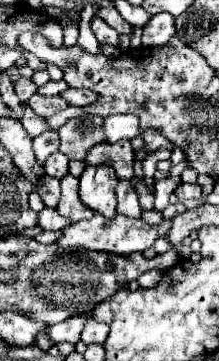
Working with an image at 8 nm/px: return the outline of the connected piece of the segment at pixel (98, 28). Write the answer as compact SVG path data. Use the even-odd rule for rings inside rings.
M98 16L92 18L90 28L92 28L92 32L94 32L94 36L98 38L100 44L112 44L112 46L118 46L118 34L116 34L114 28L110 28L104 20L98 20Z

